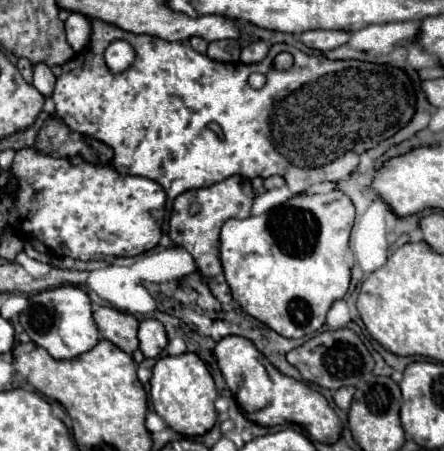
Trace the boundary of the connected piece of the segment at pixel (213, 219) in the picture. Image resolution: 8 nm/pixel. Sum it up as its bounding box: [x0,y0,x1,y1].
[170,176,254,278]

